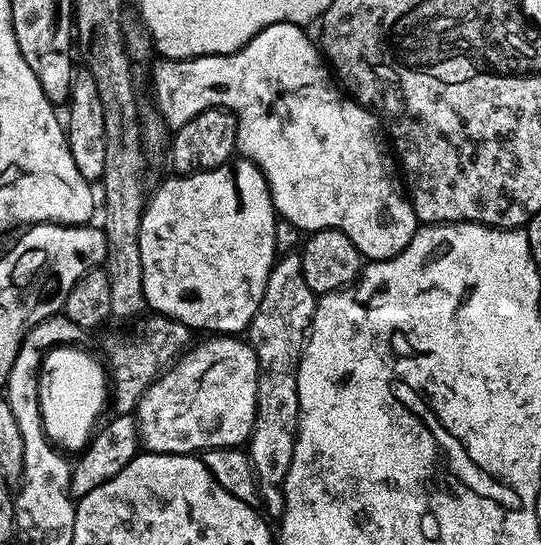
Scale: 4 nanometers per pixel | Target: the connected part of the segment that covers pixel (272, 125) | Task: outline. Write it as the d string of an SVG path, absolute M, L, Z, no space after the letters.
M280 21L271 23L271 27L263 27L263 31L259 31L259 35L252 37L244 47L236 49L233 53L188 57L178 61L158 60L158 65L153 69L153 101L157 104L156 116L160 117L170 130L176 131L182 129L187 123L191 123L191 119L195 119L195 115L199 115L205 109L228 109L237 117L237 153L244 160L254 161L261 168L261 174L265 176L265 182L273 200L273 208L282 222L290 221L295 228L305 229L306 234L314 233L320 229L343 231L343 235L347 235L347 239L351 239L351 243L355 243L362 258L369 261L385 261L389 257L399 255L399 251L403 251L403 247L407 247L407 243L411 243L411 239L417 234L419 228L417 216L405 192L398 162L383 136L383 126L377 114L342 92L318 42L314 38L312 41L305 32L306 30L300 25Z

